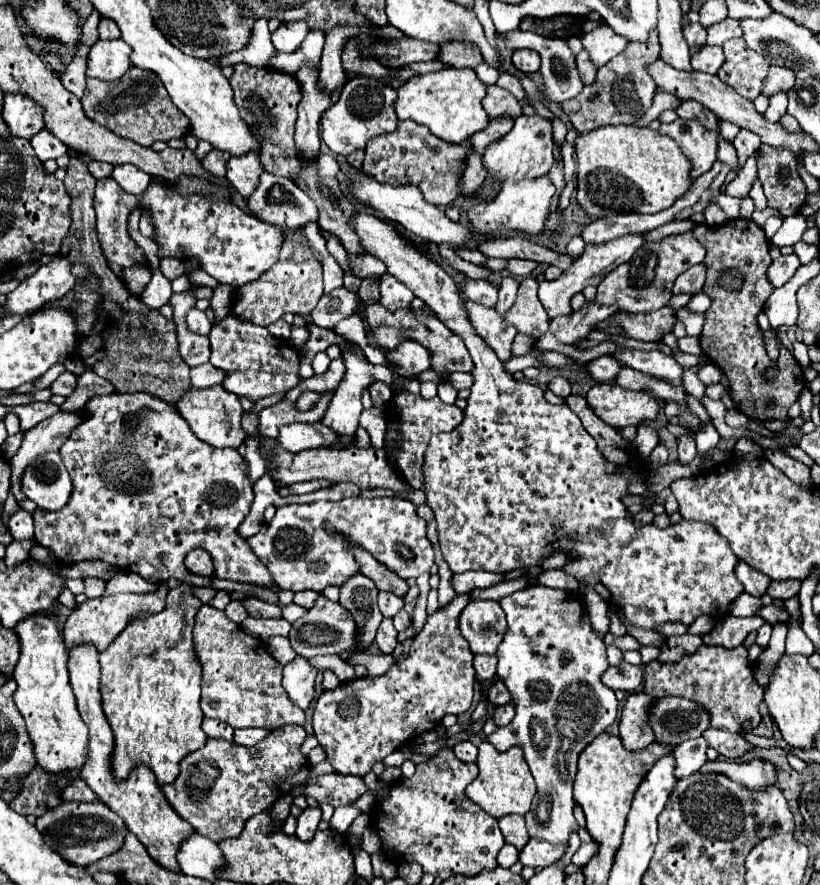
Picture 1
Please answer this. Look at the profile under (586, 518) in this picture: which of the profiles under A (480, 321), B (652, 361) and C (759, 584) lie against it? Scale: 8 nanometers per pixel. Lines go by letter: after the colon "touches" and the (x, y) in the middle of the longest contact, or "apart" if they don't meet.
A: touches (479, 335)
B: apart
C: touches (738, 578)

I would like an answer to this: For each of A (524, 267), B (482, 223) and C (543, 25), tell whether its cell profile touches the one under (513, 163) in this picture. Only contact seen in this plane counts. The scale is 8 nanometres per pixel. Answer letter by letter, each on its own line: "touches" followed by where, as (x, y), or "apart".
A: apart
B: touches (523, 179)
C: apart

